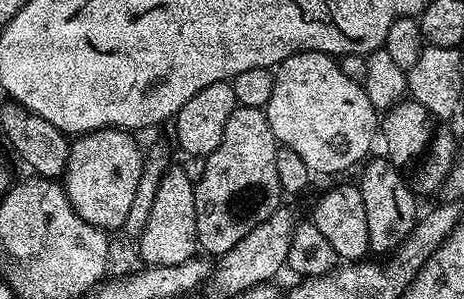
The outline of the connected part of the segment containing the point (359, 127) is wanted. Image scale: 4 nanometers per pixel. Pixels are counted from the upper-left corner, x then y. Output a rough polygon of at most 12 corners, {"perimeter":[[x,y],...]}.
{"perimeter":[[328,53],[277,66],[264,112],[310,172],[365,162],[380,129]]}

